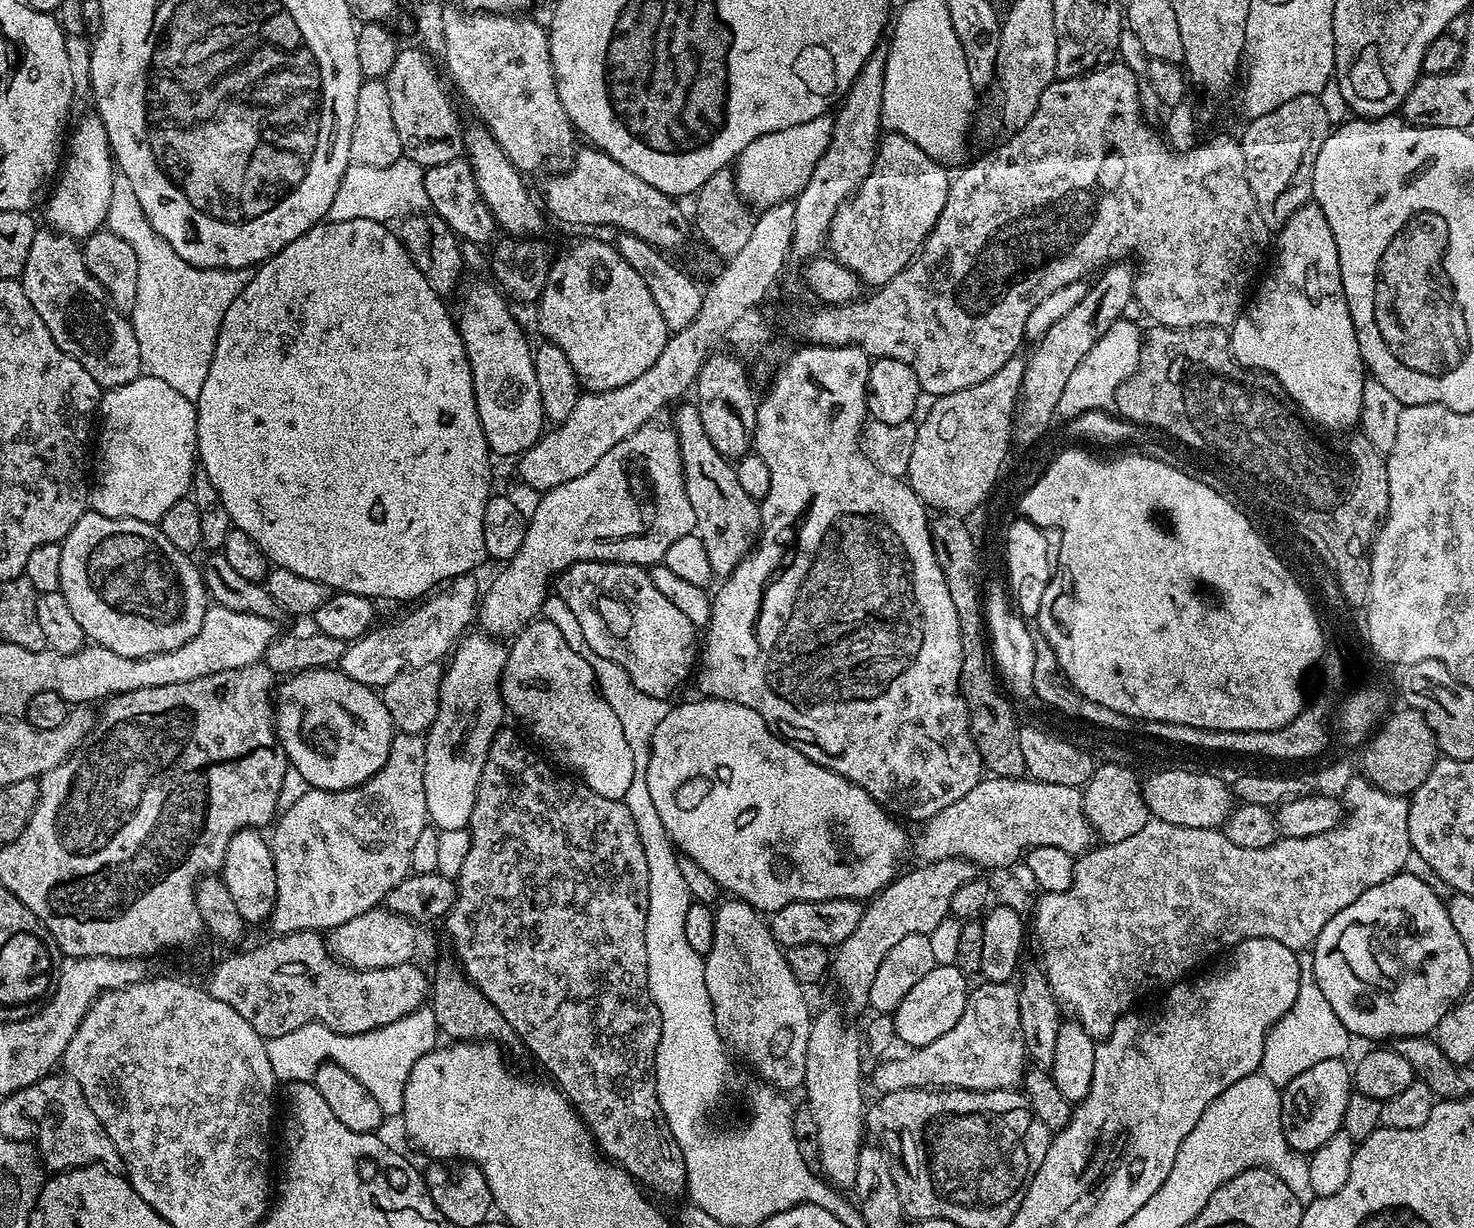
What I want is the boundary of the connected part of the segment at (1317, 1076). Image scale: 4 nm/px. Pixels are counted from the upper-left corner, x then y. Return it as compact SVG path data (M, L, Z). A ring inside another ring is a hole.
M1343 1059L1316 1062L1310 1070L1302 1070L1298 1078L1283 1085L1282 1126L1286 1142L1296 1152L1311 1154L1328 1141L1335 1132L1341 1131L1343 1115L1346 1114L1347 1100L1354 1093L1354 1076L1344 1065Z

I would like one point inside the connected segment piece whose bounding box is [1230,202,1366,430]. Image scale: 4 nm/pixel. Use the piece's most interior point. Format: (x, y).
(1298, 328)

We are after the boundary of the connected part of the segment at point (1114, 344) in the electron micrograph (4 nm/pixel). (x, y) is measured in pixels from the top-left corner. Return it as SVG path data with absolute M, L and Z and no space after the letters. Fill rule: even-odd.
M1121 318L1090 346L1090 354L1078 362L1074 374L1069 377L1064 391L1057 404L1057 415L1069 420L1088 411L1108 410L1116 403L1116 391L1134 370L1140 361L1140 346L1142 343L1141 329L1136 329L1131 319Z

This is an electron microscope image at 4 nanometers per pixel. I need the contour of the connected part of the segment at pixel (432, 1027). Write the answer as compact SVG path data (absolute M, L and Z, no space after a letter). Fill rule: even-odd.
M425 1006L418 1012L406 1014L406 1018L398 1018L398 1022L390 1022L390 1026L370 1030L366 1034L338 1034L324 1024L307 1024L298 1026L298 1030L290 1030L290 1034L278 1034L267 1037L266 1055L270 1058L270 1066L274 1066L277 1081L293 1080L311 1081L321 1066L329 1062L342 1066L378 1102L385 1117L399 1117L404 1110L404 1091L410 1078L410 1070L418 1058L437 1047L438 1029L431 1007Z

